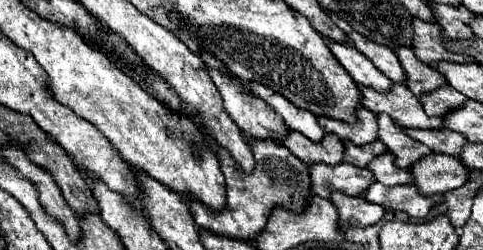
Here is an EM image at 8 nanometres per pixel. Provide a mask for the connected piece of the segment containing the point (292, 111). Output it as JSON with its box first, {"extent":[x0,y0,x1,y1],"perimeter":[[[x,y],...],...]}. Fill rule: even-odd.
{"extent":[247,83,325,141],"perimeter":[[[247,83],[247,85],[255,95],[259,95],[263,101],[267,101],[283,117],[283,121],[287,123],[289,129],[303,133],[311,141],[319,141],[319,137],[325,135],[325,131],[317,123],[317,117],[311,115],[309,111],[303,111],[303,109],[295,107],[293,103],[287,103],[287,99],[283,99],[283,95],[273,93],[269,87],[263,87],[259,83]]]}

